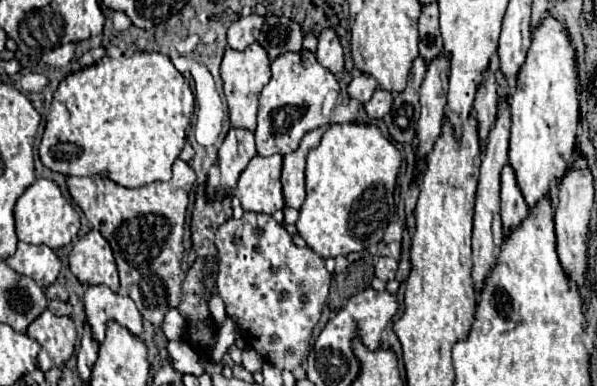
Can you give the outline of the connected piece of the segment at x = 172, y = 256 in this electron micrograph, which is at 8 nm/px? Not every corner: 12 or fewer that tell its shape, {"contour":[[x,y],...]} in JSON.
{"contour":[[69,177],[109,241],[119,293],[161,325],[179,305],[183,233],[197,177],[127,189]]}

